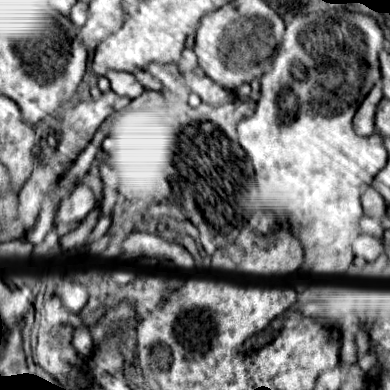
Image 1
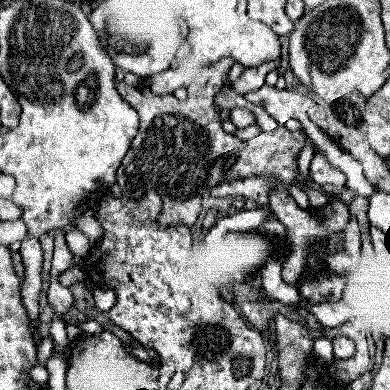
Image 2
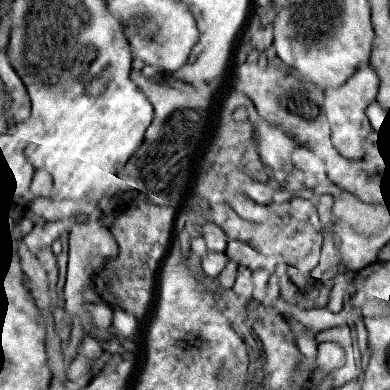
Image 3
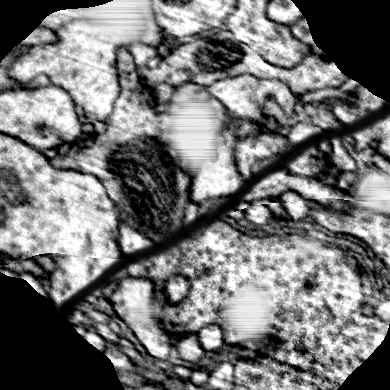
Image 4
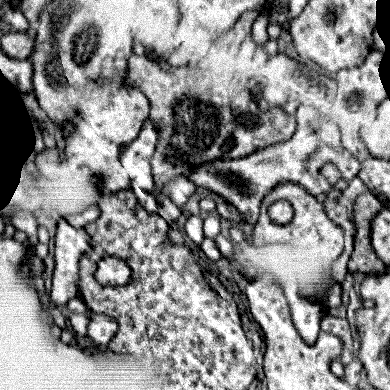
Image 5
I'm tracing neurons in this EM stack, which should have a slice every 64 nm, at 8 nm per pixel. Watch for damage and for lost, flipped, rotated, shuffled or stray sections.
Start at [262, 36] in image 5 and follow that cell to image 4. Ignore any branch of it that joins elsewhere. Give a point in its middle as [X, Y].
[142, 54]

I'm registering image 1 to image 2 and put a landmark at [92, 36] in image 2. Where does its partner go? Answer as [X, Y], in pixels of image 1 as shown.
[283, 44]

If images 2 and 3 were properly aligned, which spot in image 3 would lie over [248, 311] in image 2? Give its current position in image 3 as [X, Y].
[233, 317]

